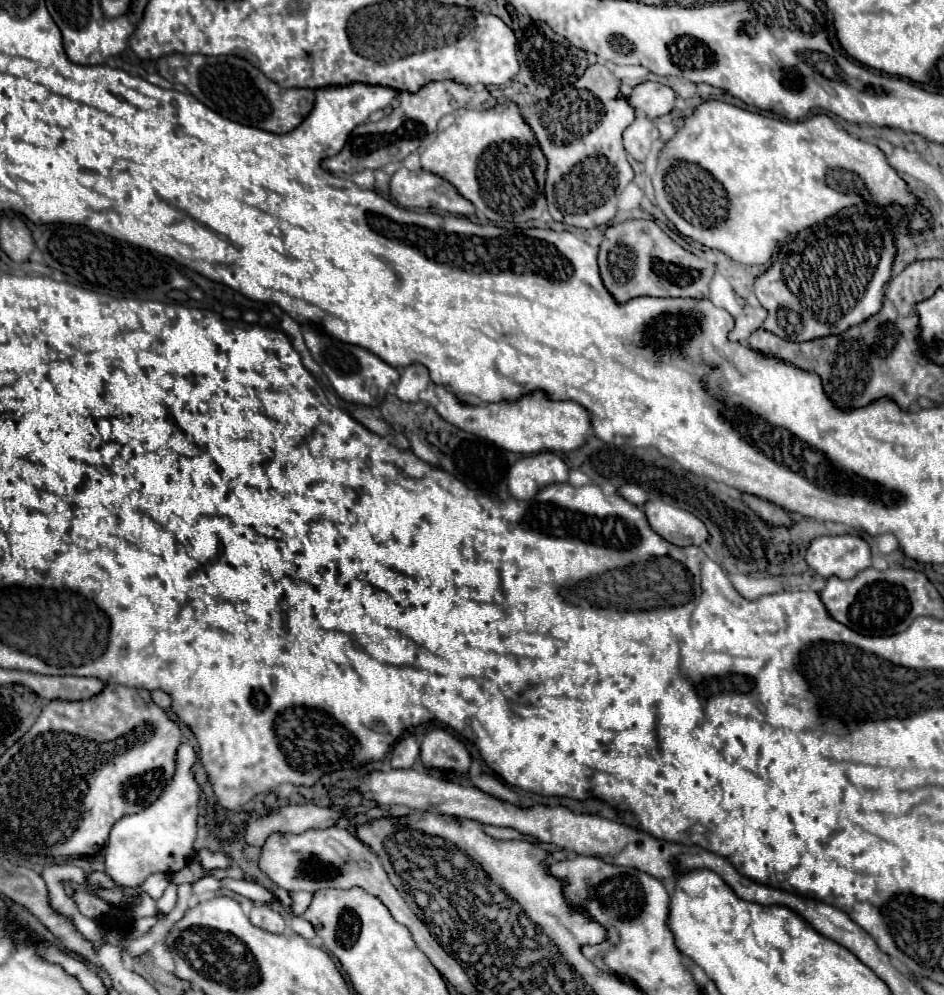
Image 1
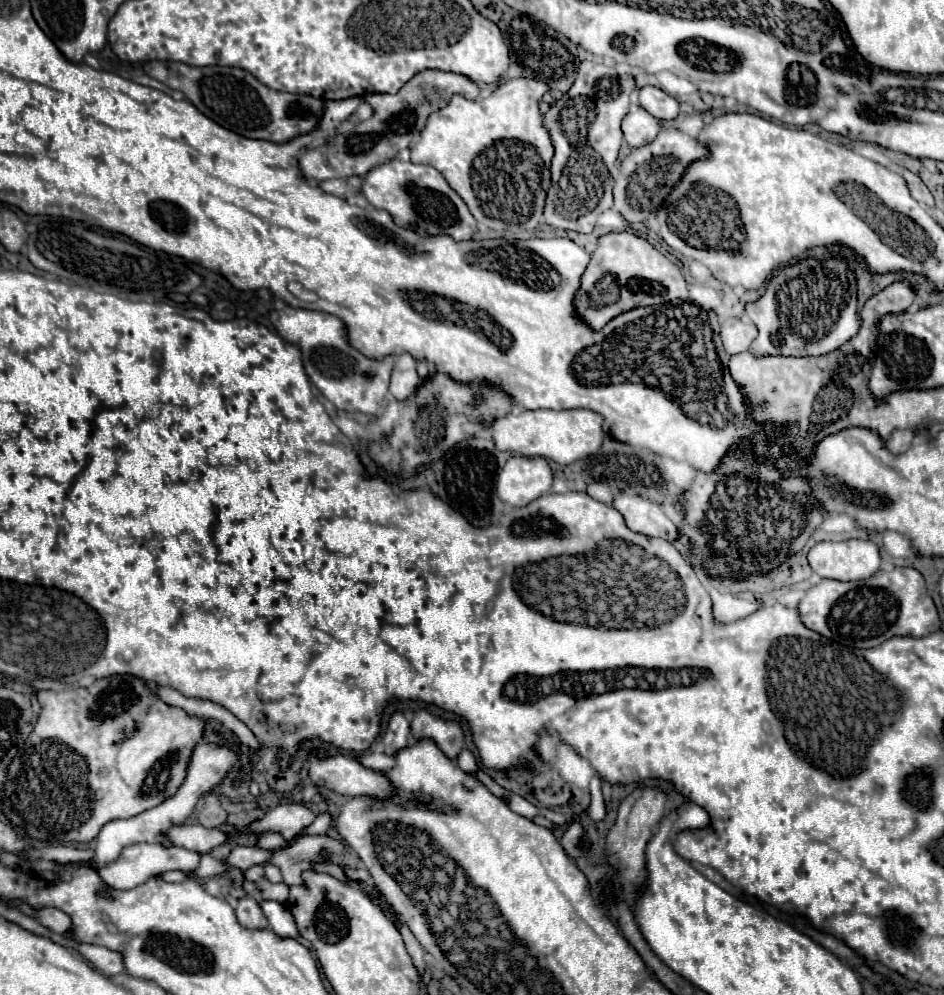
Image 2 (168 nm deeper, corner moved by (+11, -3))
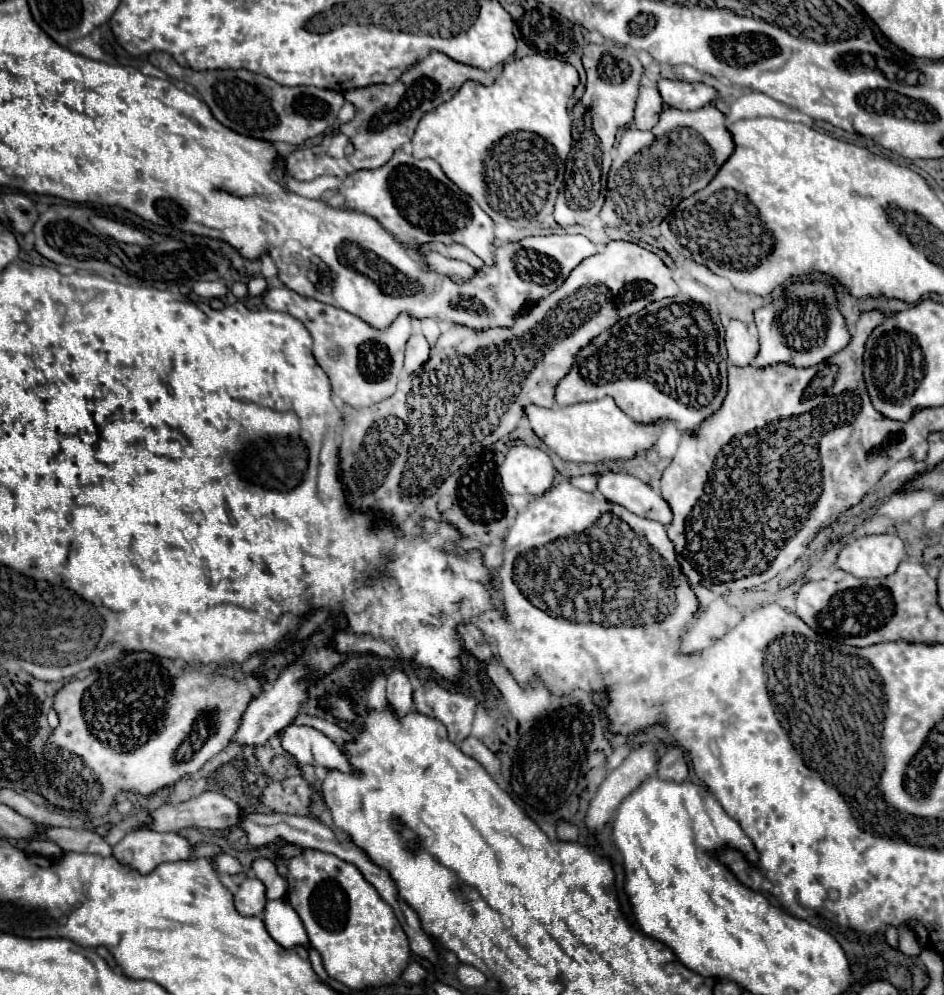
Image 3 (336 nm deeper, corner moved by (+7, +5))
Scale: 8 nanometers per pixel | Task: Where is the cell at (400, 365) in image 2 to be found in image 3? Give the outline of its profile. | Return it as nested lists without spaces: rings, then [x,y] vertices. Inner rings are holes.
[[[412,335],[408,345],[406,345],[406,363],[404,363],[404,369],[408,373],[418,371],[428,361],[428,355],[430,355],[430,345],[428,345],[426,337],[424,335]]]

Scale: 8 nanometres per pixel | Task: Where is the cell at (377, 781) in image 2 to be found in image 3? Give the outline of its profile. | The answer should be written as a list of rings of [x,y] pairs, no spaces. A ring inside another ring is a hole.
[[[290,723],[282,729],[280,743],[300,763],[320,765],[324,769],[338,769],[344,773],[358,773],[350,769],[350,763],[346,761],[346,755],[340,751],[340,747],[314,727]]]

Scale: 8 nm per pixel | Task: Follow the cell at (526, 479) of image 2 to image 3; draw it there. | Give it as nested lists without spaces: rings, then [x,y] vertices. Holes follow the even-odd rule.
[[[516,445],[506,453],[500,467],[500,479],[508,493],[542,495],[554,483],[554,465],[550,457],[528,445]]]

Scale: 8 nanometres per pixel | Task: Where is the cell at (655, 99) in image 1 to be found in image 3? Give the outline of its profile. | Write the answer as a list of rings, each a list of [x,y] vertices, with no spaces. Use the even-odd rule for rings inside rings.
[[[662,79],[658,83],[658,91],[662,93],[662,99],[666,105],[682,109],[682,111],[694,111],[702,109],[714,99],[718,99],[718,91],[704,83],[686,83],[686,81],[674,81],[674,79]]]

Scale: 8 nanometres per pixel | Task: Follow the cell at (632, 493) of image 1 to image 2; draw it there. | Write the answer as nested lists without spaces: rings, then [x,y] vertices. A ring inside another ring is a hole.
[[[594,483],[594,485],[590,485],[590,487],[586,489],[586,493],[588,493],[590,497],[594,497],[596,501],[606,503],[606,505],[612,505],[612,503],[614,503],[614,493],[612,493],[612,489],[610,489],[608,485]]]

